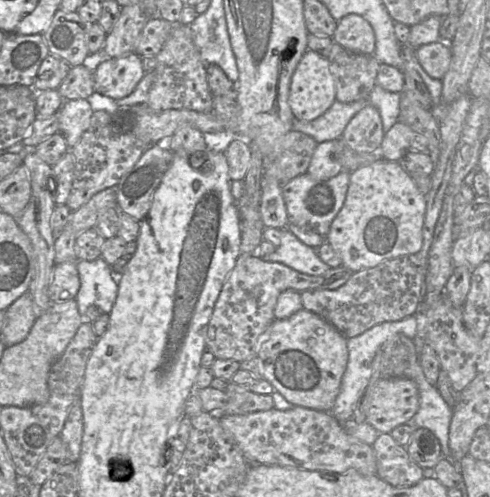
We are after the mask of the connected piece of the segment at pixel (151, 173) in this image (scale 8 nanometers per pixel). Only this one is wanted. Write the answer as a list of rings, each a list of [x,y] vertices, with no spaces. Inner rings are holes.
[[[166,144],[148,147],[116,186],[118,209],[137,221],[143,220],[174,156]]]

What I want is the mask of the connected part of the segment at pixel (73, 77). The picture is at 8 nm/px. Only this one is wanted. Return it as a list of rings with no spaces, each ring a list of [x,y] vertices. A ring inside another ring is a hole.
[[[93,65],[71,67],[58,92],[65,101],[91,97],[95,93]]]

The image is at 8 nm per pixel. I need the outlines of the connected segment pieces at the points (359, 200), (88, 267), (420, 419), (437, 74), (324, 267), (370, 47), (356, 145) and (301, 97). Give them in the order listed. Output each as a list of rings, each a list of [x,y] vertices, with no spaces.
[[[378,159],[351,172],[349,179],[344,204],[332,221],[327,236],[327,243],[341,258],[342,266],[357,272],[375,267],[388,259],[419,252],[423,243],[426,195],[420,192],[401,162]]]
[[[101,257],[93,260],[77,260],[80,289],[75,297],[78,311],[85,316],[90,306],[110,314],[118,293],[118,277]]]
[[[419,360],[409,367],[407,378],[412,379],[419,392],[419,408],[411,421],[407,424],[411,424],[415,428],[426,428],[430,430],[439,440],[442,454],[444,458],[451,460],[455,465],[455,461],[452,460],[452,456],[449,448],[449,427],[453,415],[453,408],[451,408],[440,395],[436,386],[432,386],[424,376]]]
[[[439,40],[415,48],[415,55],[429,76],[442,80],[449,69],[452,52],[449,43]]]
[[[287,228],[281,230],[280,246],[272,254],[265,255],[263,260],[279,262],[311,276],[320,276],[330,269],[330,266],[320,259],[316,249],[301,242]]]
[[[355,13],[347,14],[338,21],[332,39],[354,53],[374,55],[376,49],[373,27],[361,15]]]
[[[369,104],[353,116],[341,139],[356,152],[378,153],[384,134],[380,113]]]
[[[308,49],[290,82],[289,106],[295,119],[313,121],[323,115],[335,100],[335,81],[328,57]]]

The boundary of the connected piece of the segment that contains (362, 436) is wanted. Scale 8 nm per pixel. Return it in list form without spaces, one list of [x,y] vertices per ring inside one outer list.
[[[414,315],[407,316],[398,321],[388,321],[377,324],[360,335],[347,338],[348,363],[343,374],[339,393],[330,413],[344,427],[346,432],[358,440],[372,445],[379,435],[379,432],[370,424],[363,422],[360,424],[350,424],[350,419],[358,401],[361,400],[366,389],[371,385],[372,361],[377,351],[382,345],[395,334],[404,334],[413,340],[417,353],[420,355],[423,346],[426,344],[421,336],[417,335],[417,319]]]

